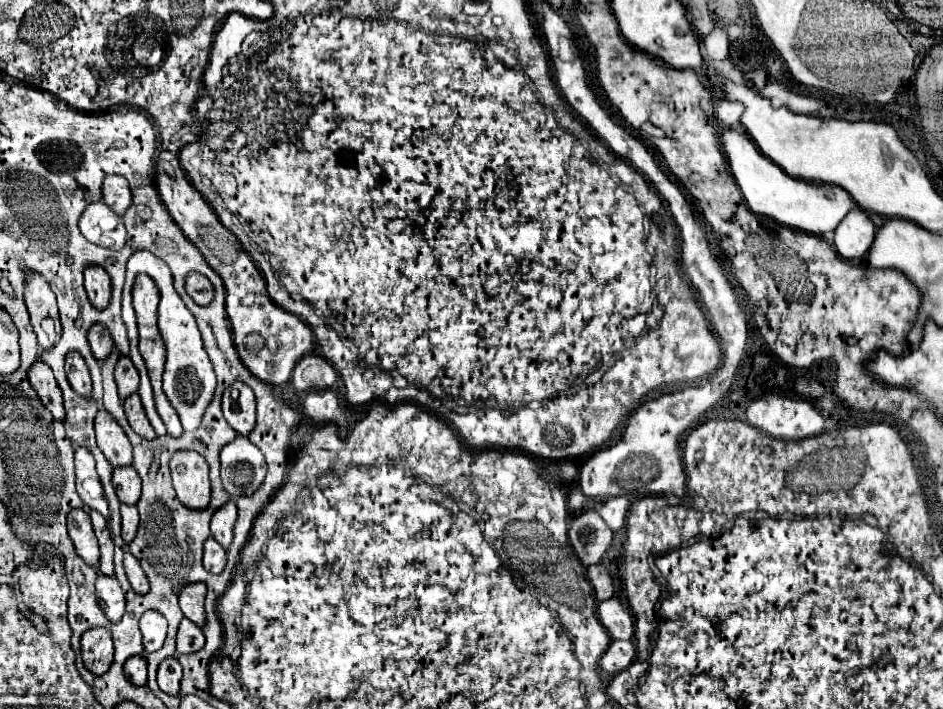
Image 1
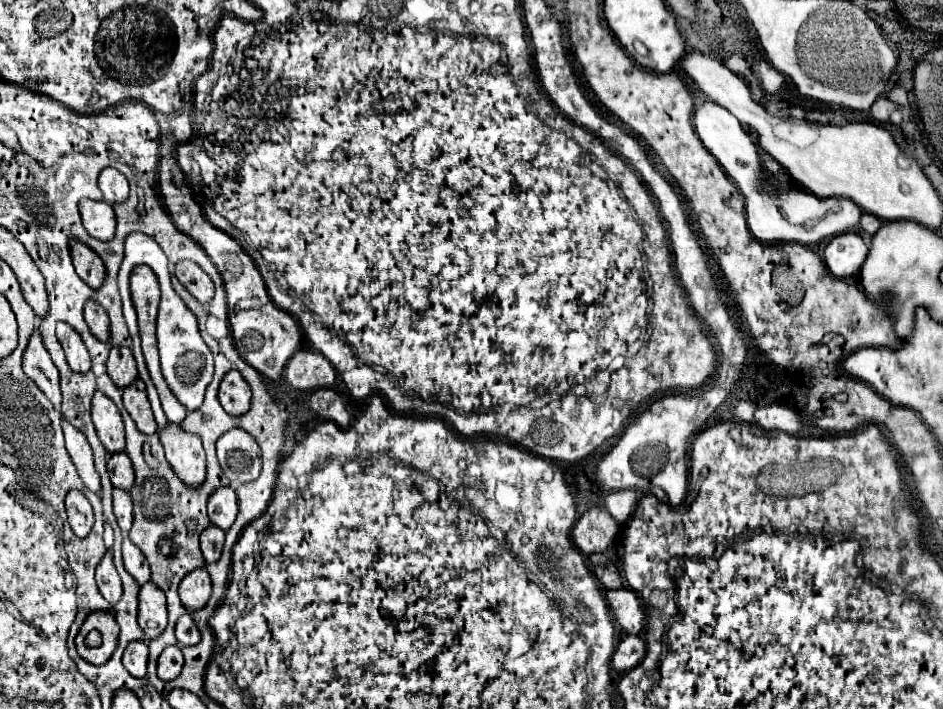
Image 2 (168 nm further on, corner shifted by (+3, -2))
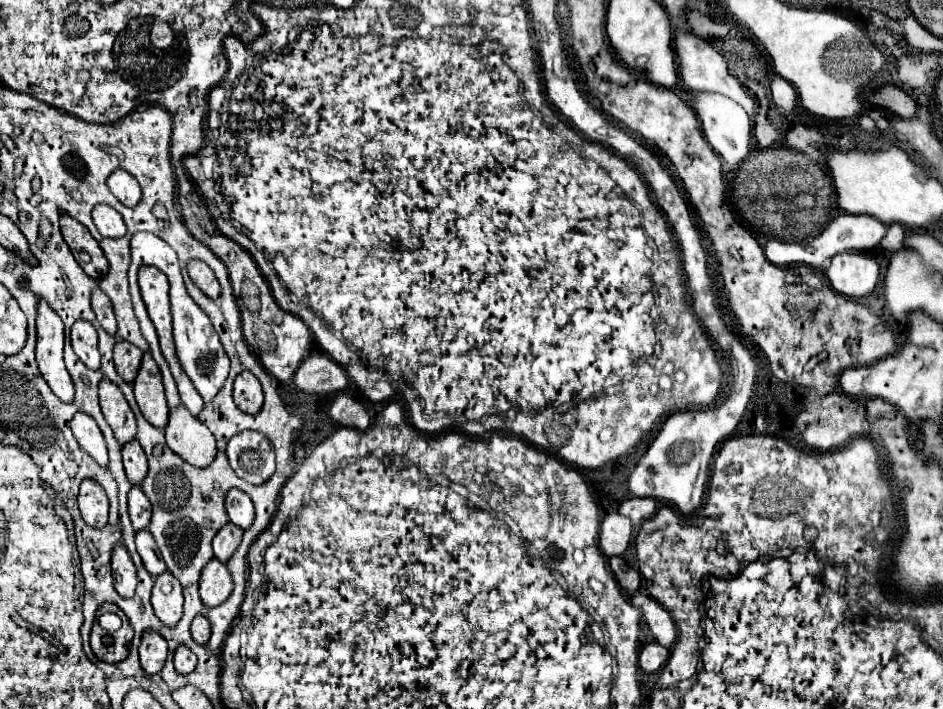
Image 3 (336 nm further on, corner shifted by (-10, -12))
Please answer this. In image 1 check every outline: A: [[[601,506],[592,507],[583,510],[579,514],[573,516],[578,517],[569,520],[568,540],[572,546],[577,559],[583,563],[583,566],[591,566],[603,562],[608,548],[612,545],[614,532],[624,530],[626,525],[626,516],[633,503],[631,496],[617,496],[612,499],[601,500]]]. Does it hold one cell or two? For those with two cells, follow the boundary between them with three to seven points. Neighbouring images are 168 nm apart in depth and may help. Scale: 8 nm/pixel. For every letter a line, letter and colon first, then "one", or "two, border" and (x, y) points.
A: two, border (595, 507), (596, 513), (613, 532)

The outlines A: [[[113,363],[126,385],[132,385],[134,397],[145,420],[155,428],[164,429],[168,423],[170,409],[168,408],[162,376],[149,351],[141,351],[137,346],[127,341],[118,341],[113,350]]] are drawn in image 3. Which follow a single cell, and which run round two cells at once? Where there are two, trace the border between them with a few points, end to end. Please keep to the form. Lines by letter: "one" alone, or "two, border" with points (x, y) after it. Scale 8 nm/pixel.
A: two, border (144, 351), (140, 357), (138, 371), (131, 382), (132, 384)

